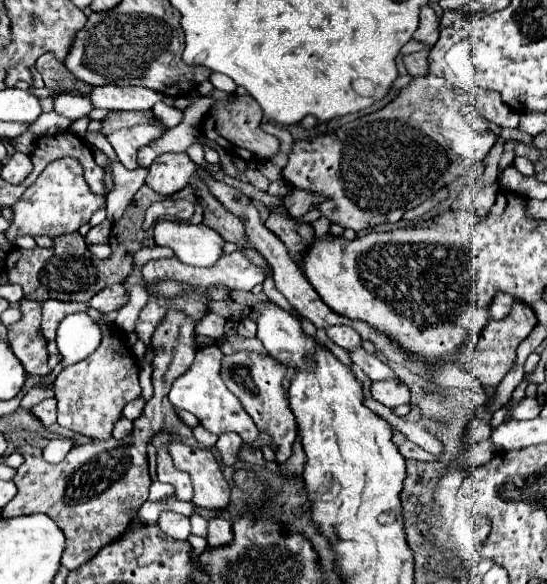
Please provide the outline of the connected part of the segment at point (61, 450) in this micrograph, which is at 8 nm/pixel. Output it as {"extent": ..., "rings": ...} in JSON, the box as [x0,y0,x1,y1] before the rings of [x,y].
{"extent":[44,437,74,463],"rings":[[[66,437],[50,439],[50,443],[44,447],[44,459],[50,463],[60,463],[68,455],[72,445],[74,445],[72,439],[66,439]]]}

